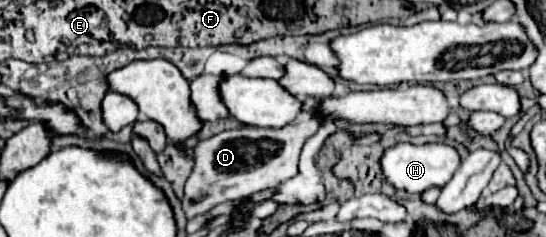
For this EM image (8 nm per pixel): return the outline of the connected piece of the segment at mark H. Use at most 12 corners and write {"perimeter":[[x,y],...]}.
{"perimeter":[[441,142],[387,146],[381,172],[395,190],[443,188],[461,166]]}

